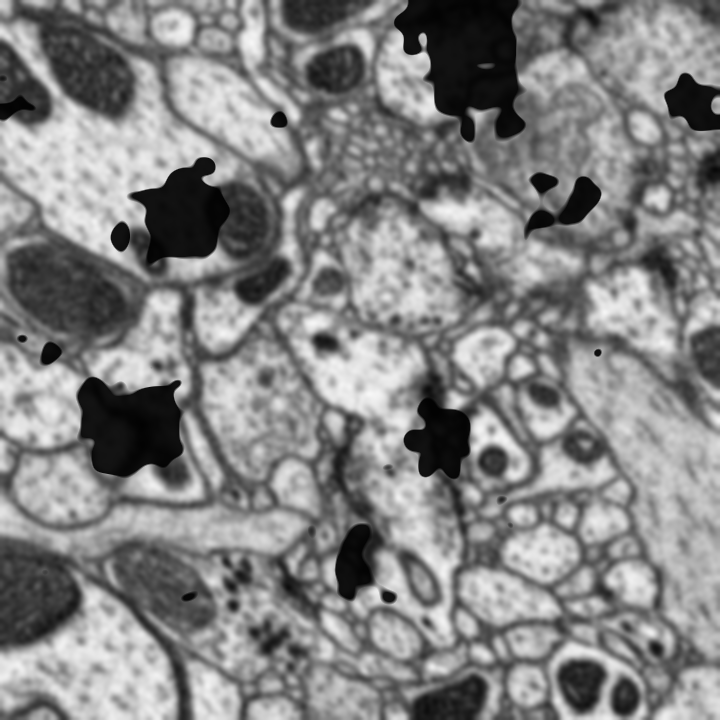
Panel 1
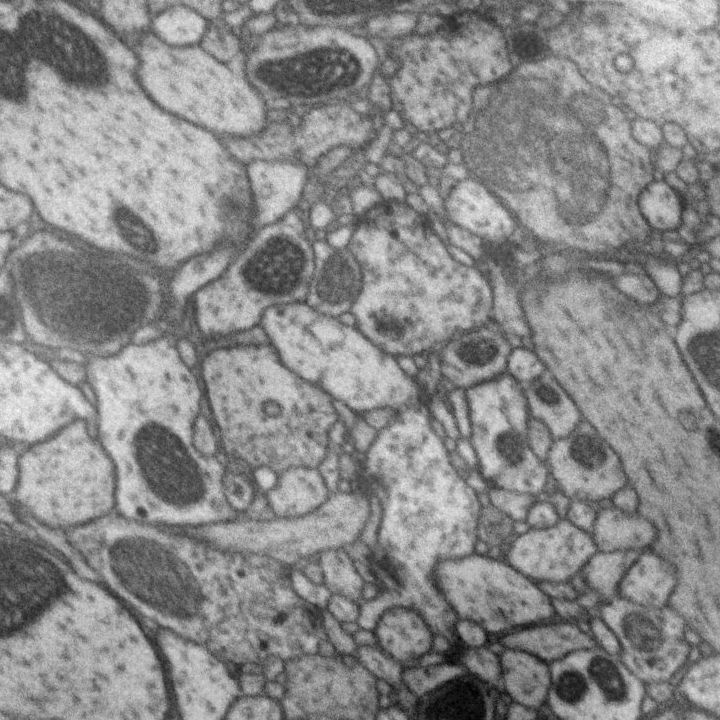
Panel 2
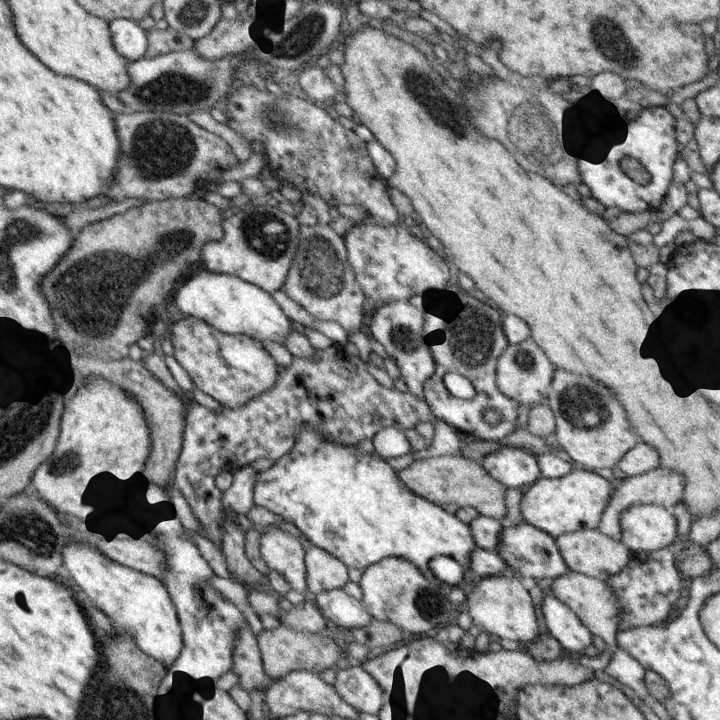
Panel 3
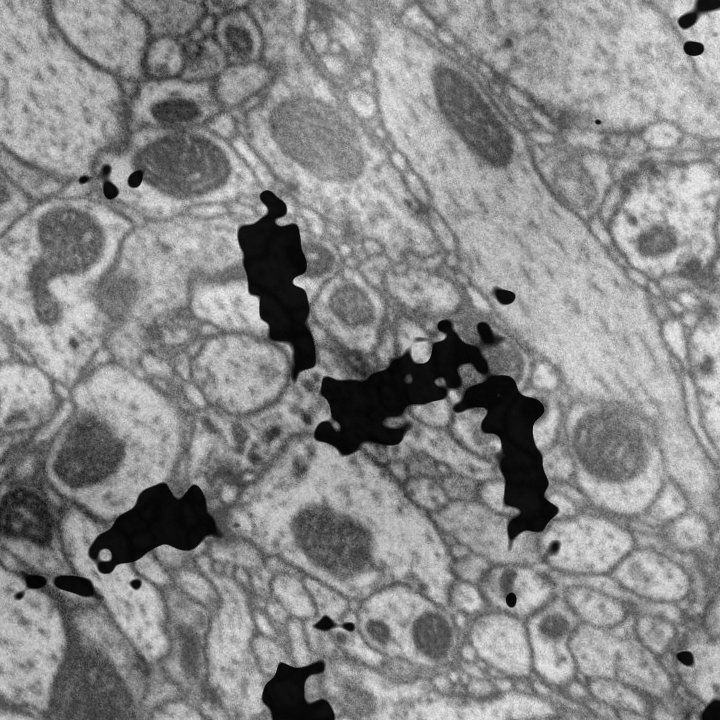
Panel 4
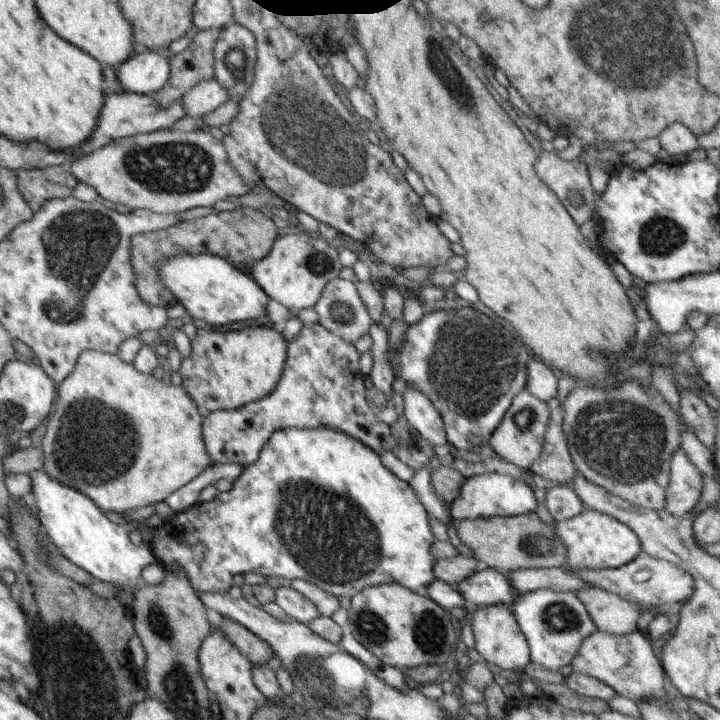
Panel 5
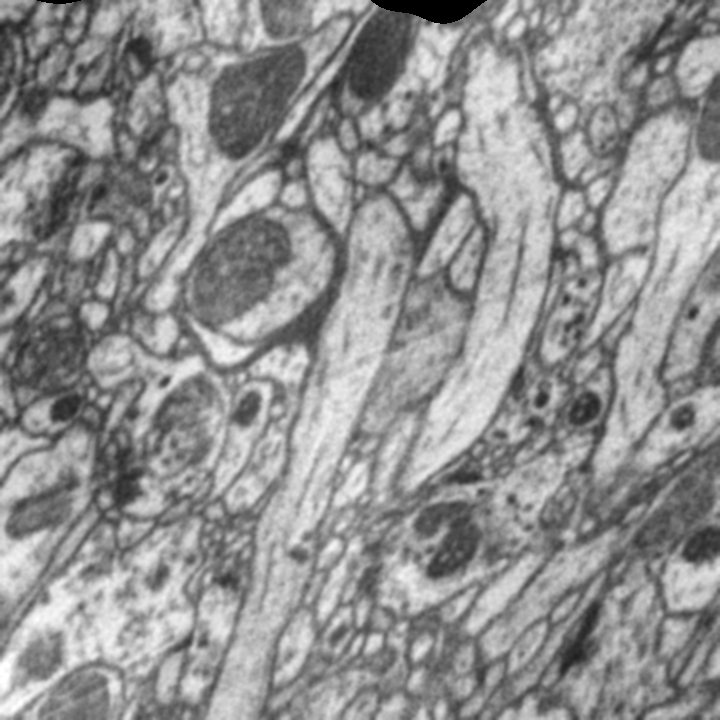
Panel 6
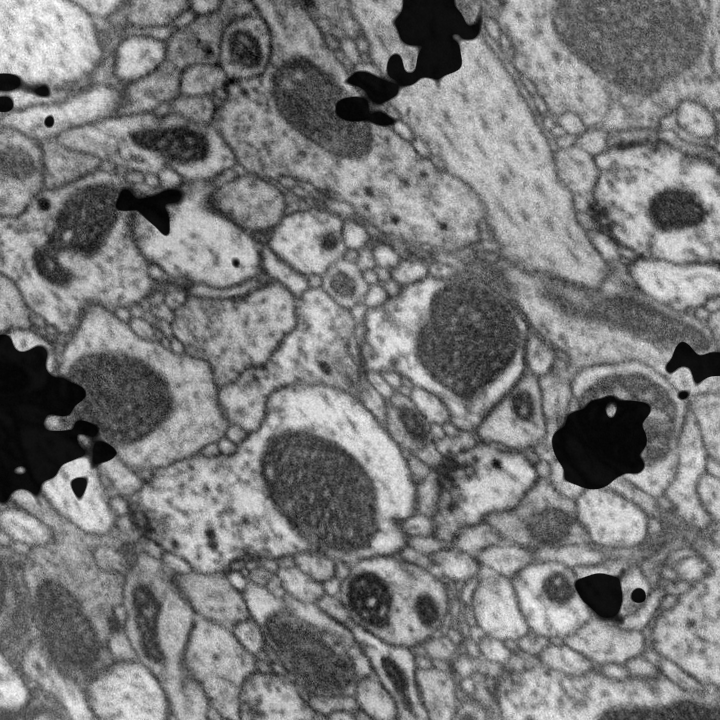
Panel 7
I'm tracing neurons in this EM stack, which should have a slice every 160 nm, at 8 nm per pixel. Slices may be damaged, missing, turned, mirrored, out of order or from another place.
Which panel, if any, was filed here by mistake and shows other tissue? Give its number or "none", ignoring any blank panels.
6

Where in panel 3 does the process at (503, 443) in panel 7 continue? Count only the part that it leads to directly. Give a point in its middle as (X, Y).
(523, 373)

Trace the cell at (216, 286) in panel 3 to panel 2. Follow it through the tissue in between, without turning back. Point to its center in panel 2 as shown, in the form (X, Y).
(430, 513)

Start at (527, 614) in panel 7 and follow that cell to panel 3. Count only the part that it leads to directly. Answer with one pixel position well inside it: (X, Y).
(562, 624)

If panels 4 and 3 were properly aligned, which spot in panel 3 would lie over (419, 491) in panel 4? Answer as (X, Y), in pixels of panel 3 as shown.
(405, 461)

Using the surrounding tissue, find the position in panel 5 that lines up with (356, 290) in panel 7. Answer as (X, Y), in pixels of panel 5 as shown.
(349, 317)

